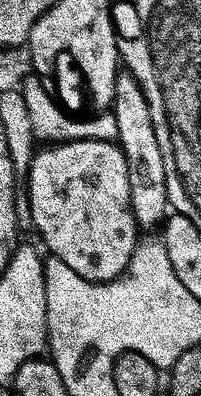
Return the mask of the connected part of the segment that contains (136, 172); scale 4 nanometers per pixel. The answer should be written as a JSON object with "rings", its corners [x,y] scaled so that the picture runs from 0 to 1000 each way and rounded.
{"rings":[[[607,174],[577,202],[577,253],[567,253],[552,283],[582,298],[587,366],[617,384],[637,409],[637,444],[652,455],[662,543],[697,578],[751,576],[791,561],[826,558],[831,535],[846,538],[841,497],[831,495],[826,409],[811,404],[806,376],[791,371],[786,338],[771,333],[766,303],[751,301],[746,265],[731,263],[726,237],[701,215],[662,194],[647,177]]]}

